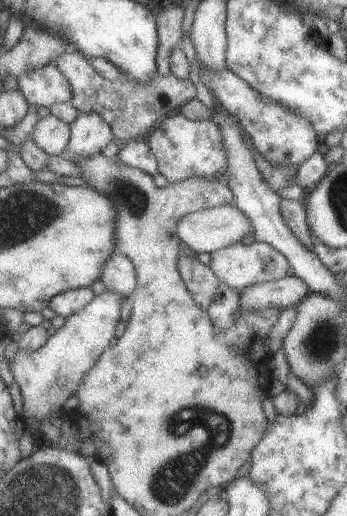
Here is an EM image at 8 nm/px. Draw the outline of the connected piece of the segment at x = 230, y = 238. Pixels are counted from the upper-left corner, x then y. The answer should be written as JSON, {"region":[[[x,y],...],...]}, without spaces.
{"region":[[[233,204],[200,209],[185,214],[175,226],[175,234],[182,245],[196,253],[212,253],[216,249],[240,242],[242,236],[251,232],[250,221]]]}

